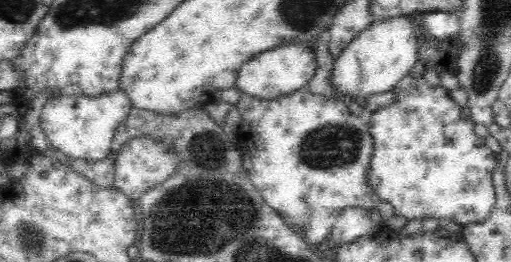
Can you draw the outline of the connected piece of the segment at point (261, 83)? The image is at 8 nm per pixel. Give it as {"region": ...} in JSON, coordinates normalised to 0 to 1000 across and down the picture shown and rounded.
{"region":[[[552,164],[487,225],[466,275],[460,332],[489,370],[532,382],[597,340],[620,260],[614,195],[593,164]]]}

